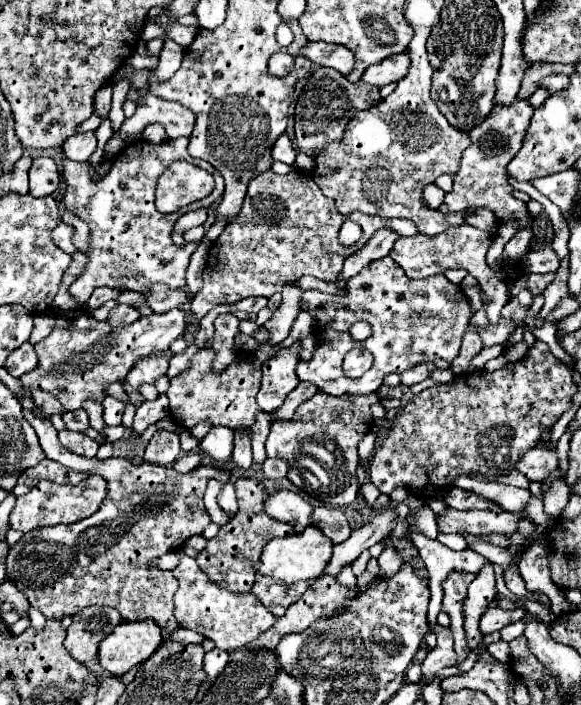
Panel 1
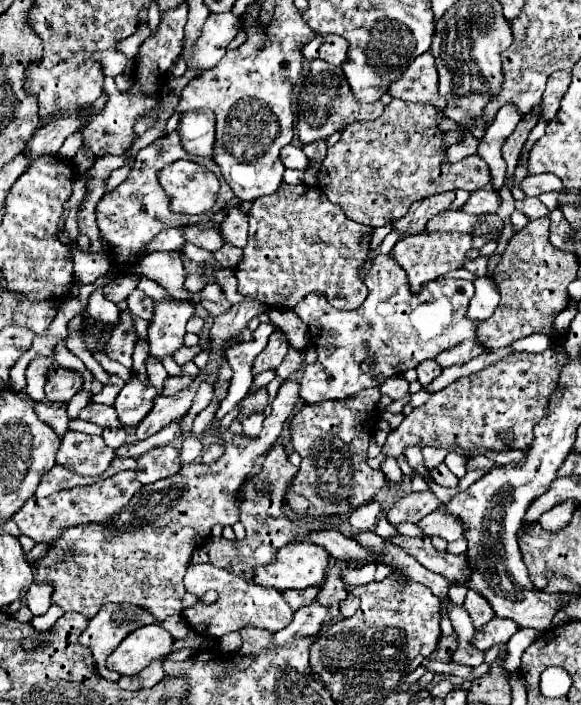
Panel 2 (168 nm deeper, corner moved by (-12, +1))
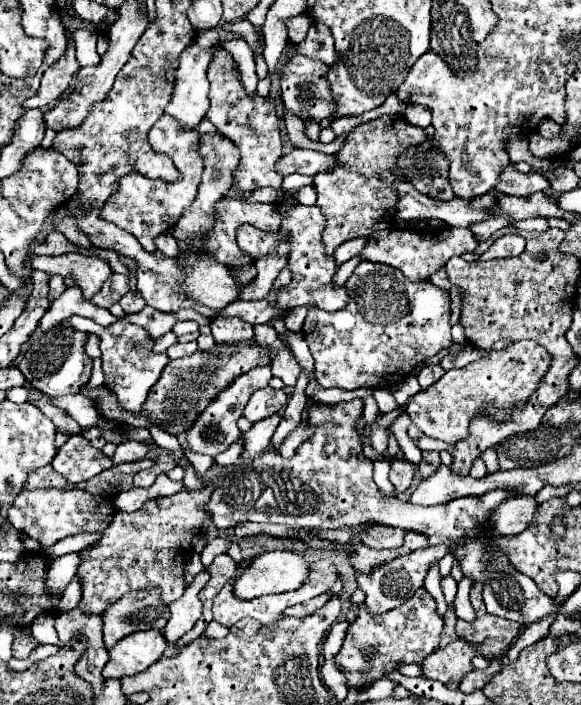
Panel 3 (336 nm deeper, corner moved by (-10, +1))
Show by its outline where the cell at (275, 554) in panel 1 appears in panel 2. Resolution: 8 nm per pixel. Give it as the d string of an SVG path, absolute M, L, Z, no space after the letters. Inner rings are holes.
M306 540L302 542L292 542L288 546L282 546L278 550L278 556L272 564L266 564L266 566L258 566L254 570L256 578L254 582L260 584L260 586L272 586L276 590L288 590L288 588L296 588L296 590L304 590L304 588L310 588L310 586L316 586L316 584L322 584L322 580L326 578L326 570L330 566L330 560L328 558L328 552L322 550L322 546L316 546L316 544L310 544Z

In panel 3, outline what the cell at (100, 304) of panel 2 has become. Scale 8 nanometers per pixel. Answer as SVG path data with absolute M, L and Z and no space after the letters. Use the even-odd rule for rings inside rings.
M80 252L62 256L32 256L30 266L34 266L34 270L58 274L62 278L70 276L76 280L76 286L80 286L84 298L92 298L102 288L102 282L112 274L108 260Z

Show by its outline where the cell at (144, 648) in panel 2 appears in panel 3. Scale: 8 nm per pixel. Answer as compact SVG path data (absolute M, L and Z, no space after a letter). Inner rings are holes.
M146 630L122 638L118 646L110 648L110 660L104 666L104 678L124 678L134 676L158 662L166 650L168 642L162 632Z

